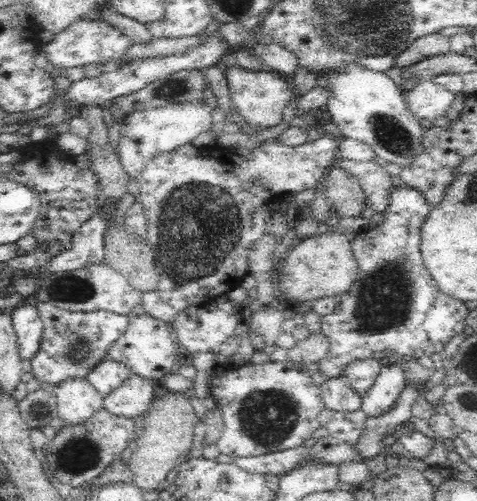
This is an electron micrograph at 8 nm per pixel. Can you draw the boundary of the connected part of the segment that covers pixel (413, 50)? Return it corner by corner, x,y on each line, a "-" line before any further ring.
439,33
422,36
410,44
395,60
395,66
408,67
423,59
450,52
449,37

